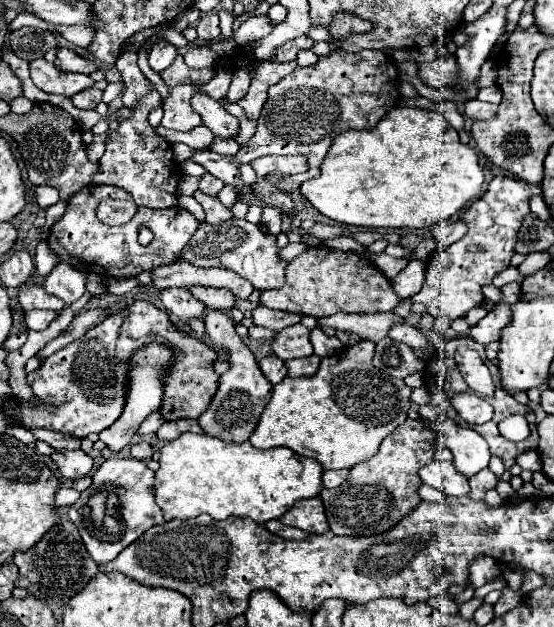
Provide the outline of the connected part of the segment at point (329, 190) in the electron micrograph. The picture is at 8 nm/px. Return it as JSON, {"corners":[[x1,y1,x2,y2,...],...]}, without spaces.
{"corners":[[395,107,369,131,345,131,335,137,317,179,301,185,301,195,333,221,367,228,423,229,463,211,483,195,483,169,473,147,459,141,457,131,437,113,417,107]]}

